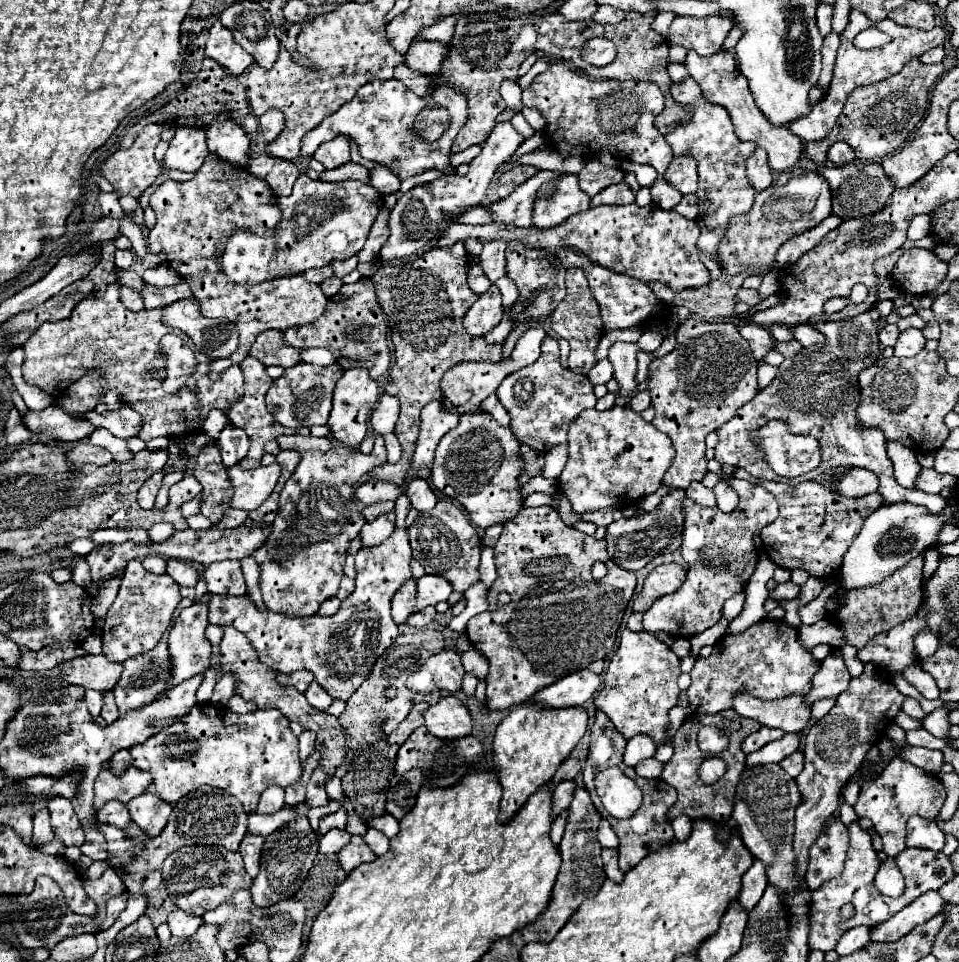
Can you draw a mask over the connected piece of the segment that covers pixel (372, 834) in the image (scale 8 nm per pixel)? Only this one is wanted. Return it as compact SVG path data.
M367 829L367 833L363 835L363 841L369 845L369 849L375 855L385 855L389 851L389 839L383 837L381 833L377 833L377 829Z

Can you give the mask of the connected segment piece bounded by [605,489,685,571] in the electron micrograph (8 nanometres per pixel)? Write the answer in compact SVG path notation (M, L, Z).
M673 489L669 491L659 507L653 513L639 511L637 517L631 519L619 519L613 521L607 527L607 553L613 563L617 563L621 569L627 571L639 571L645 567L653 557L661 553L673 553L675 549L681 547L681 531L683 531L683 513L681 513L681 503L685 499L683 489Z

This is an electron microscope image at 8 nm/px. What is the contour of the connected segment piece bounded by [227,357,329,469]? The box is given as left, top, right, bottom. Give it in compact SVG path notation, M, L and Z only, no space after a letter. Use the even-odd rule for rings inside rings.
M245 357L245 359L241 361L241 371L243 371L243 375L245 375L245 395L243 395L241 401L237 401L235 405L231 405L231 409L229 409L229 413L227 413L229 421L231 421L233 425L237 423L241 429L245 429L245 433L247 433L249 439L251 439L249 455L239 463L239 467L243 467L243 469L255 469L255 467L259 467L259 465L261 465L261 457L263 457L263 445L265 445L267 441L271 441L271 439L277 439L279 435L300 434L311 435L311 437L327 437L327 435L329 435L327 425L321 425L321 427L303 427L303 429L299 430L287 429L287 427L279 425L279 423L273 419L273 415L267 411L267 407L265 407L265 395L267 395L271 383L273 383L273 379L265 373L265 365L263 365L261 361L255 361L255 357Z

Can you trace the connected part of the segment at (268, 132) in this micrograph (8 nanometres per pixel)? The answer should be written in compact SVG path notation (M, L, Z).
M269 109L265 115L261 115L259 127L261 127L267 141L275 141L275 137L279 137L279 133L285 127L285 119L277 109Z

